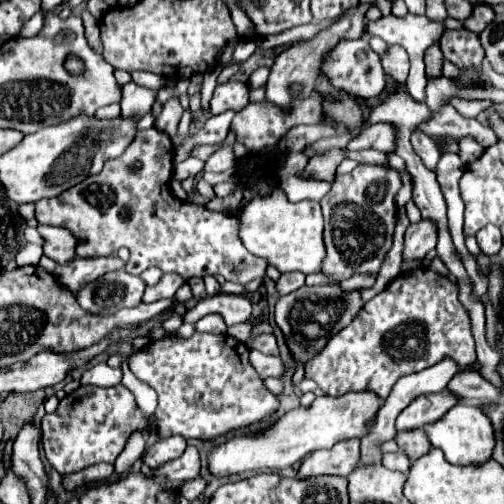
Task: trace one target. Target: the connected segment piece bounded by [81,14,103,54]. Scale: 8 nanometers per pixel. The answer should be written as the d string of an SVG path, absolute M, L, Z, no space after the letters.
M81 14L81 18L83 18L83 24L85 24L85 36L87 36L89 46L97 54L101 54L103 46L101 46L101 38L99 38L99 22L91 14Z

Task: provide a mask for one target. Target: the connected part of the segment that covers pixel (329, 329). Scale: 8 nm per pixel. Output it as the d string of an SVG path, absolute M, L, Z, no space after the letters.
M339 284L327 286L301 286L299 290L281 296L275 306L275 322L285 336L285 344L295 358L297 364L305 364L313 352L325 346L329 336L341 332L341 328L349 326L351 320L361 312L363 300L361 290L343 290Z

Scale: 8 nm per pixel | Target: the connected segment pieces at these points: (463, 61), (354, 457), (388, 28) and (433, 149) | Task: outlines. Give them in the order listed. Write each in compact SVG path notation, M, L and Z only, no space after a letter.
M467 28L445 30L441 36L441 50L443 56L451 60L457 68L481 70L481 60L485 52L475 32L469 32Z
M343 440L335 444L331 450L317 450L309 454L297 478L309 478L319 474L333 474L333 476L349 476L359 464L359 440Z
M389 14L389 16L381 16L379 20L369 22L369 24L365 26L365 34L369 34L369 36L379 36L379 38L383 38L389 46L399 44L399 46L403 46L403 48L407 50L407 54L409 54L409 58L411 58L411 72L409 72L409 78L407 78L407 90L409 90L409 94L411 94L415 100L419 100L419 102L425 100L425 66L423 66L423 52L441 36L443 30L445 30L443 24L431 22L427 16L415 16L415 14L407 14L407 16L401 16L401 18Z
M413 132L411 144L413 144L415 154L423 160L423 164L425 164L431 172L435 172L435 166L437 166L439 158L441 158L441 150L439 150L437 142L435 142L433 138L421 134L421 132Z

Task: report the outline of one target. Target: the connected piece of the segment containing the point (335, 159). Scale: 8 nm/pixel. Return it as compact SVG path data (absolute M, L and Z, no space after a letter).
M331 148L327 152L321 152L321 154L315 154L309 164L305 166L303 170L303 178L315 178L315 180L323 180L323 182L329 182L333 184L335 180L335 170L337 166L341 164L341 160L345 158L345 152L339 150L339 148Z

